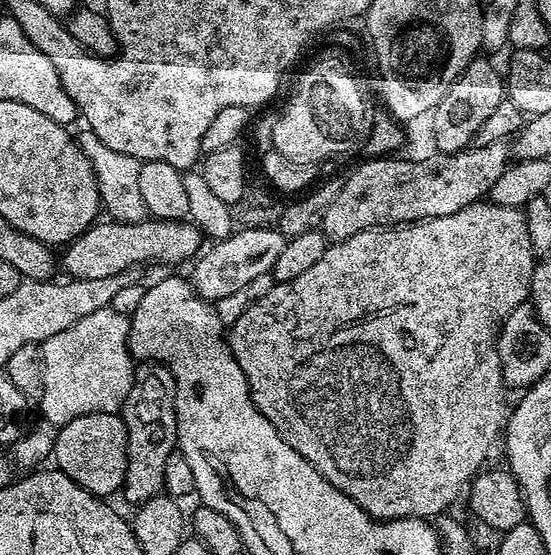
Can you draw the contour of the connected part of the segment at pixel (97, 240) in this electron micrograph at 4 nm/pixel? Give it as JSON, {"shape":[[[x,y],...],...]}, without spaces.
{"shape":[[[142,219],[139,223],[96,221],[82,231],[78,239],[66,244],[61,267],[72,279],[113,277],[130,267],[142,268],[143,263],[183,263],[200,254],[201,232],[191,221],[181,219]]]}

